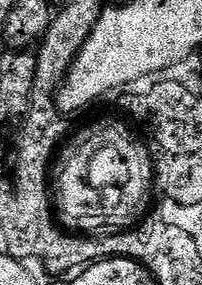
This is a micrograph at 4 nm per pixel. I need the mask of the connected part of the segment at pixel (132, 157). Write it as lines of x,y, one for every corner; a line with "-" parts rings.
105,120
102,124
87,125
74,138
73,145
60,153
61,169
55,172
55,212
62,229
73,234
105,234
110,230
132,229
146,215
149,192
151,196
155,188
155,175
154,157
142,140
137,140
127,125

